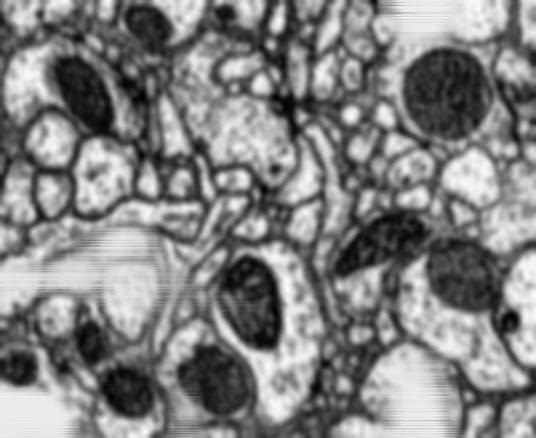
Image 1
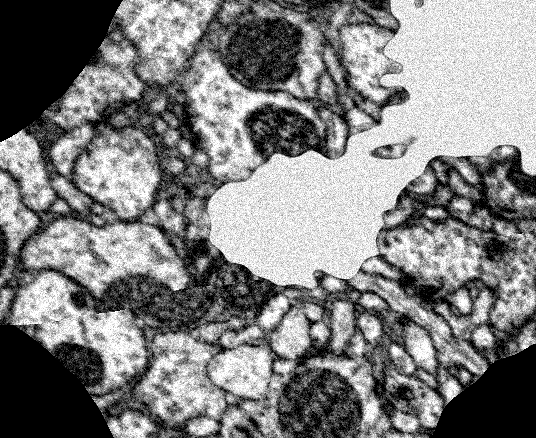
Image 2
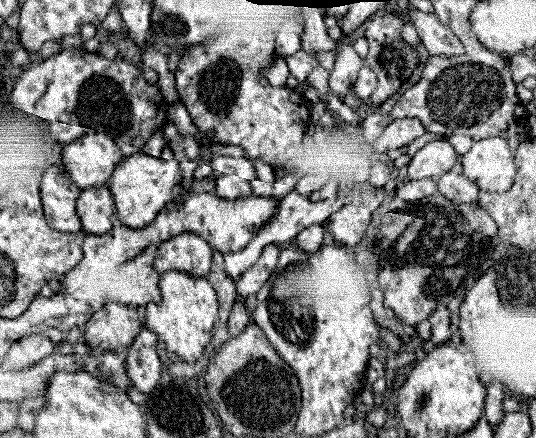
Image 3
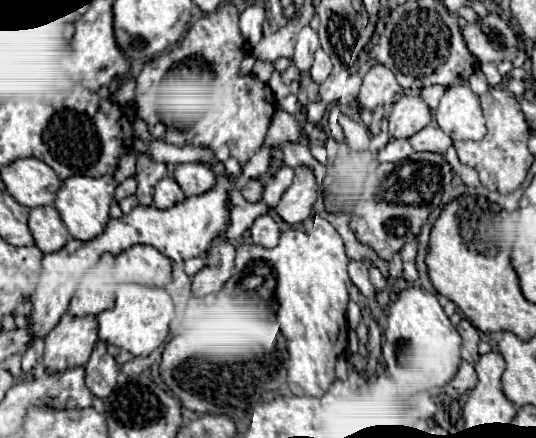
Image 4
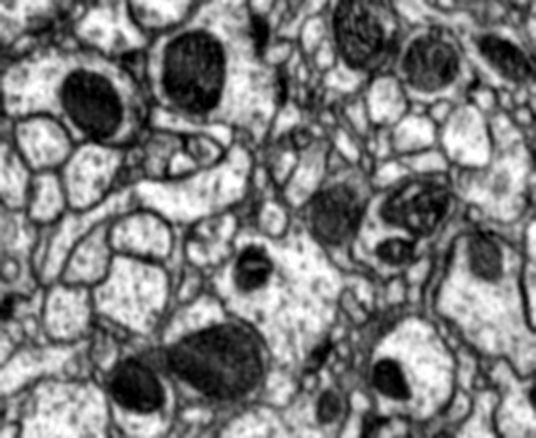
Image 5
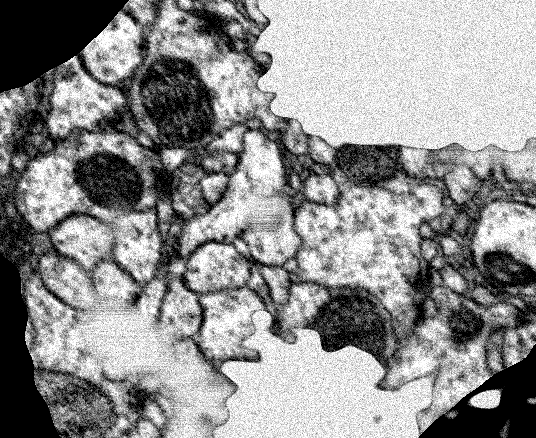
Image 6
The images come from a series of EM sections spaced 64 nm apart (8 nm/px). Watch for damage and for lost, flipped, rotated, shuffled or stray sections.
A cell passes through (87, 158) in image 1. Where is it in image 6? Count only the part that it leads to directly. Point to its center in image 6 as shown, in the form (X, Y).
(139, 245)

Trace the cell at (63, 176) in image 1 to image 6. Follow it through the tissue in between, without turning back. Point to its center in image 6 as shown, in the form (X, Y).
(116, 290)

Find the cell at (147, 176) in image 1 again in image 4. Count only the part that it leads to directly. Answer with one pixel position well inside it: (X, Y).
(128, 166)

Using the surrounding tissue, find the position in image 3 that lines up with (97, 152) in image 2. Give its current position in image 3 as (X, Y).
(443, 419)

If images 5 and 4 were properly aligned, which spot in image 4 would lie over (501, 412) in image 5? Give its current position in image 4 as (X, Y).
(509, 377)

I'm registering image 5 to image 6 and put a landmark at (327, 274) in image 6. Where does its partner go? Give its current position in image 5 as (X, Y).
(237, 298)

